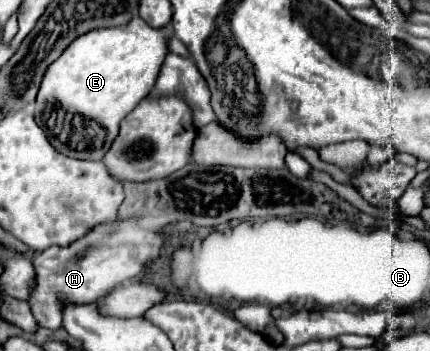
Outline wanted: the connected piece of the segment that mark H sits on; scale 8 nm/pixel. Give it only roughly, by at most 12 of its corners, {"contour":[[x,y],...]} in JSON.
{"contour":[[136,220],[92,228],[34,256],[30,310],[58,330],[158,258]]}

